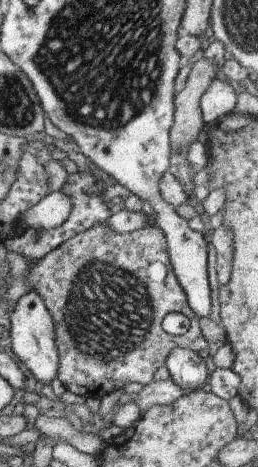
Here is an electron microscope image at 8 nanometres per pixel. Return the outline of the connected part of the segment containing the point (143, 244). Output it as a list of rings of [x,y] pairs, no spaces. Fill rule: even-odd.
[[[97,223],[35,259],[26,268],[25,280],[30,292],[43,299],[54,322],[54,343],[58,354],[56,378],[65,390],[84,398],[101,398],[104,394],[127,382],[149,384],[153,372],[164,365],[172,348],[197,351],[209,345],[198,327],[198,317],[188,305],[185,293],[178,283],[168,261],[167,245],[162,230],[157,226],[119,234],[105,223]],[[168,312],[180,312],[189,322],[189,329],[181,335],[163,331],[161,320]]]

